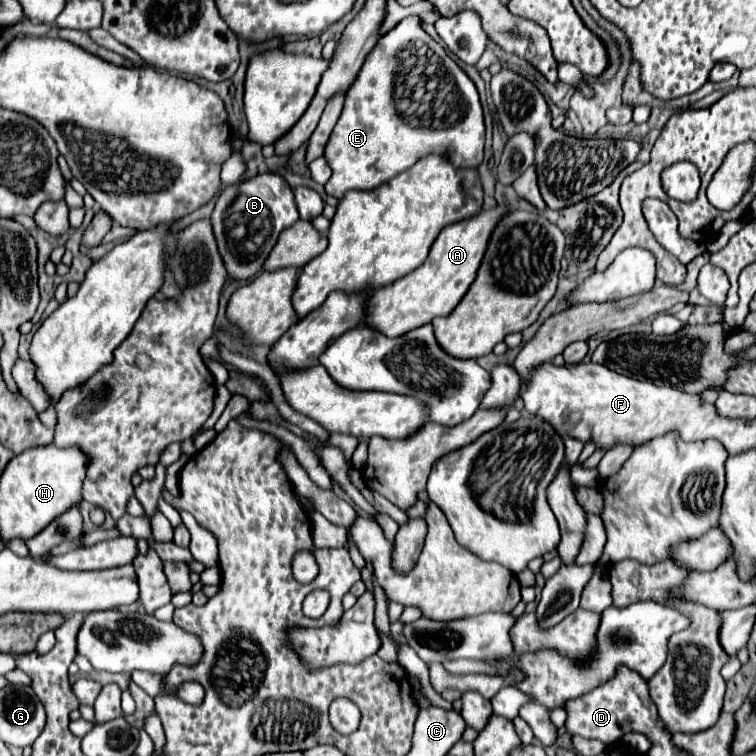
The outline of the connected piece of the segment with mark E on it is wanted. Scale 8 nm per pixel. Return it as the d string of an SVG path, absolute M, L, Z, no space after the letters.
M408 16L400 20L396 28L390 28L384 36L380 36L346 96L344 110L324 148L324 158L332 168L326 192L340 200L348 190L378 188L388 182L390 176L404 172L428 154L456 158L456 168L478 168L484 160L484 134L484 116L474 82L446 54L446 50L424 32L420 18Z

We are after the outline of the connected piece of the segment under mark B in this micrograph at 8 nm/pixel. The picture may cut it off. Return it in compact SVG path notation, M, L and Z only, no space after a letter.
M262 172L246 182L224 188L210 218L228 274L242 280L262 272L260 268L276 244L278 234L298 220L298 210L290 184L280 174Z

